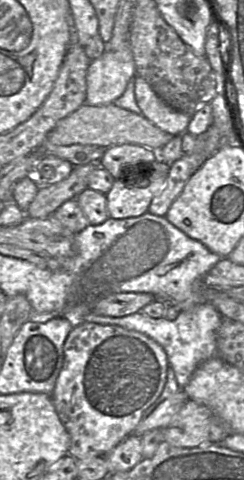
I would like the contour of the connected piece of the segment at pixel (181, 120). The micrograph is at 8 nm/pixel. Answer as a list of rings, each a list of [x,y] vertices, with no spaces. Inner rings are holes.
[[[135,75],[135,100],[142,115],[170,136],[187,131],[191,116],[169,106],[139,75]]]

